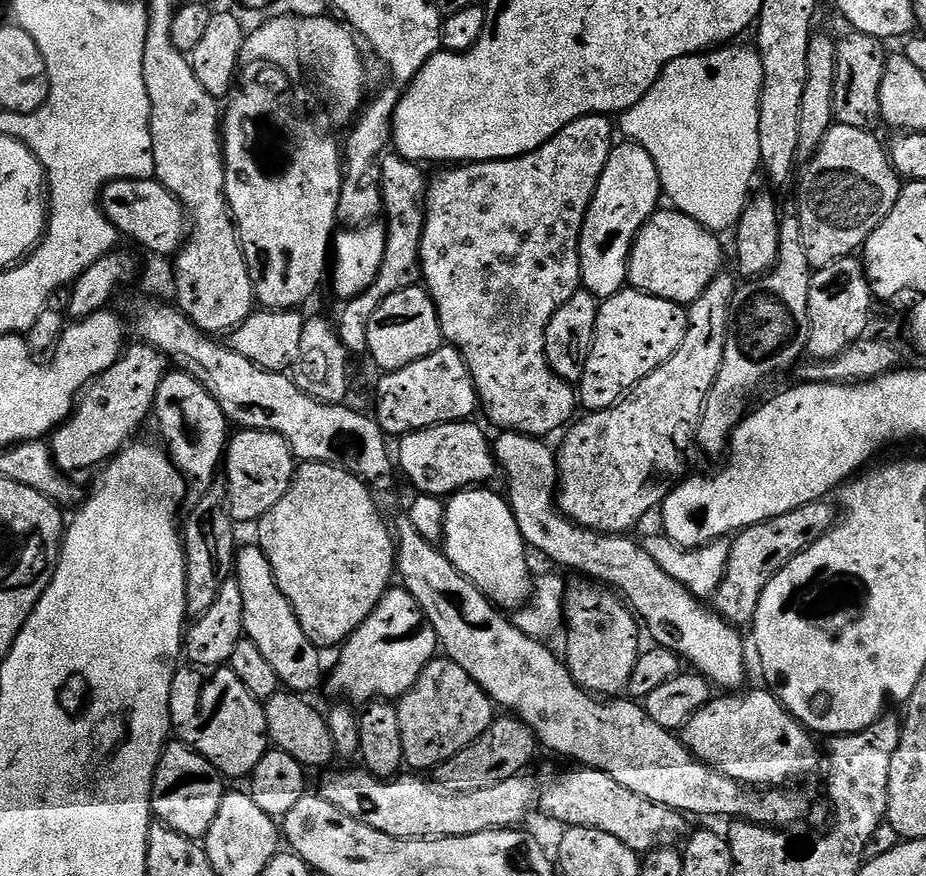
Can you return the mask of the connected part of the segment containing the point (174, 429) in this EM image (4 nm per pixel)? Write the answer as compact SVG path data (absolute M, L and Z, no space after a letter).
M169 370L162 382L158 382L155 420L164 435L163 443L168 455L176 463L176 469L184 475L188 486L187 499L192 502L200 500L218 479L230 439L230 422L222 414L222 406L214 402L206 386L202 386L202 382L198 382L187 370Z

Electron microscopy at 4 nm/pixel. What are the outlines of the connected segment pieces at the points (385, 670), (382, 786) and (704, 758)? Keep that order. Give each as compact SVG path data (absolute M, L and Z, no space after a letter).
M403 586L389 587L388 593L378 602L378 606L358 626L353 636L348 637L339 649L340 661L332 672L332 688L337 697L351 702L356 706L364 706L374 700L395 701L405 696L418 682L424 667L432 661L438 652L438 641L434 634L434 626L426 618L426 614L414 602L414 598Z
M367 770L360 772L332 772L323 773L320 780L318 795L326 802L338 806L342 814L350 814L358 822L370 826L374 830L382 830L382 834L390 834L390 838L399 840L437 840L438 838L462 838L466 834L482 834L486 830L499 828L516 828L528 816L528 811L534 808L538 796L534 791L534 784L527 780L527 775L521 774L510 778L506 782L498 782L494 786L486 786L482 790L473 792L445 792L431 779L423 780L423 775L408 774L412 776L397 775L395 778L381 778L373 776Z
M763 687L753 692L736 690L731 694L720 694L709 700L698 714L690 718L682 729L684 745L690 749L697 760L708 768L720 772L726 778L738 780L745 786L780 786L783 780L792 780L795 776L808 776L816 767L821 767L822 760L816 757L816 744L813 733L795 720L771 691Z

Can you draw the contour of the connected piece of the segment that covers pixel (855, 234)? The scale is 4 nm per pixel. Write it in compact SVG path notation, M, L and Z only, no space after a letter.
M833 123L832 129L826 134L826 138L822 142L822 146L813 154L812 159L803 165L804 173L800 176L800 185L796 188L796 205L794 211L796 217L800 219L800 229L802 230L802 242L806 250L806 258L809 265L813 269L822 266L830 266L830 262L834 262L838 258L846 258L847 256L859 253L863 249L865 242L870 238L872 231L877 228L886 218L886 214L890 214L890 210L894 210L894 206L900 197L900 189L902 187L901 177L897 176L896 169L892 166L890 152L887 147L880 145L880 140L867 128L855 128L854 126L846 126L845 124Z

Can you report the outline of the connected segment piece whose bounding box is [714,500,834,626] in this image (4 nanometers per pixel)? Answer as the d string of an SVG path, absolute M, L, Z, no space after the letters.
M815 500L806 506L798 506L786 514L778 514L761 524L741 528L735 533L728 549L728 565L722 582L714 595L715 611L733 626L751 625L756 617L762 590L802 550L806 550L818 538L832 531L832 508L824 500Z

